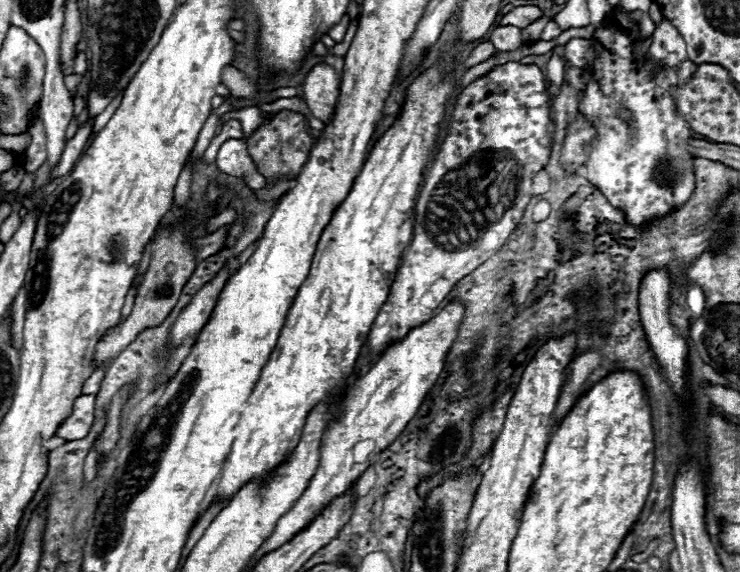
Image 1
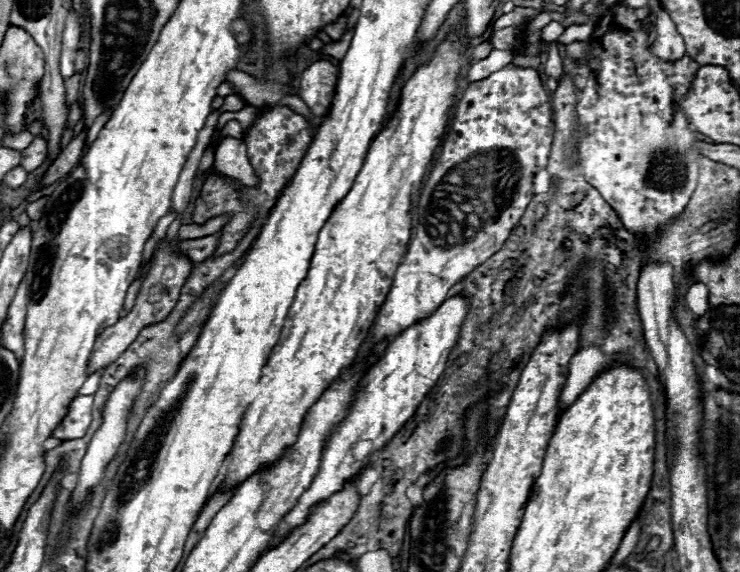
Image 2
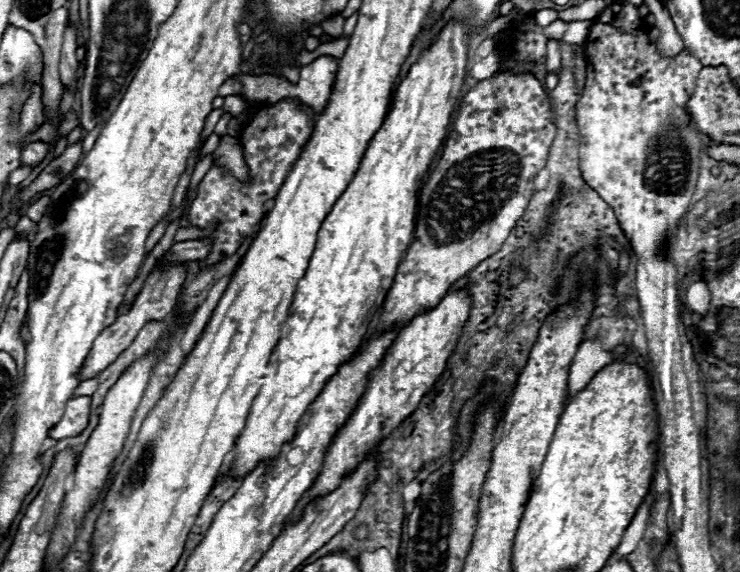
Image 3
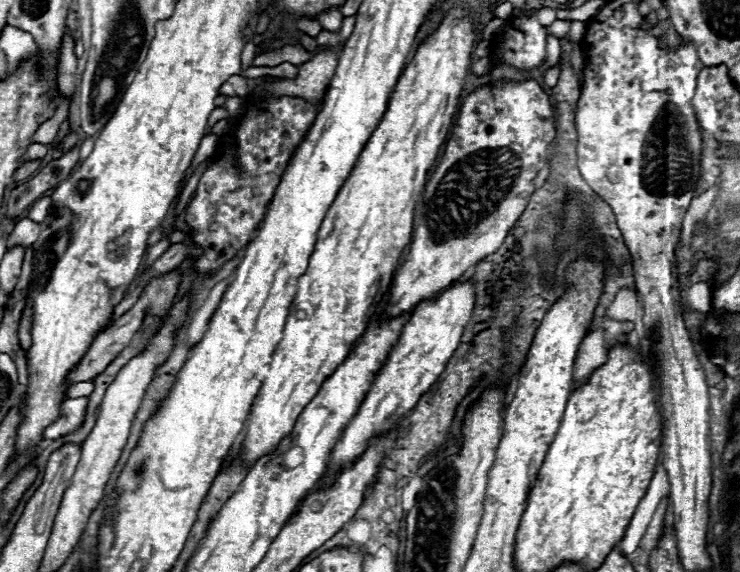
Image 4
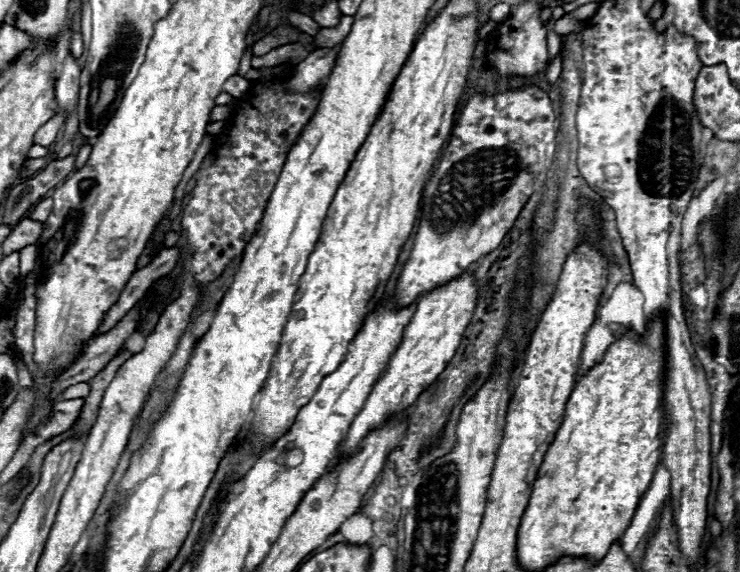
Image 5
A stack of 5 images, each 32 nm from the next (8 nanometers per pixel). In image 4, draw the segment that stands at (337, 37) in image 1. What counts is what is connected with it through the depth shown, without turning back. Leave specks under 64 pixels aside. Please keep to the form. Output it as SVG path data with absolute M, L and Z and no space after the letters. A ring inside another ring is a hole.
M332 8L330 12L326 12L326 14L322 14L320 16L320 24L322 24L322 28L324 30L328 30L328 32L338 32L340 30L340 26L342 26L342 14L340 14L340 10L336 10L336 8Z

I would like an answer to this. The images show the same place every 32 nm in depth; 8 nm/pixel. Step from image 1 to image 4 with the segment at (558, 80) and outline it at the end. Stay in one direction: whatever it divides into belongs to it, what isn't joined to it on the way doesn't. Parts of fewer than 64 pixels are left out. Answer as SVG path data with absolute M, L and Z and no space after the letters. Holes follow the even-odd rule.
M548 36L548 58L546 58L546 68L554 68L556 64L560 64L560 40L554 36Z

